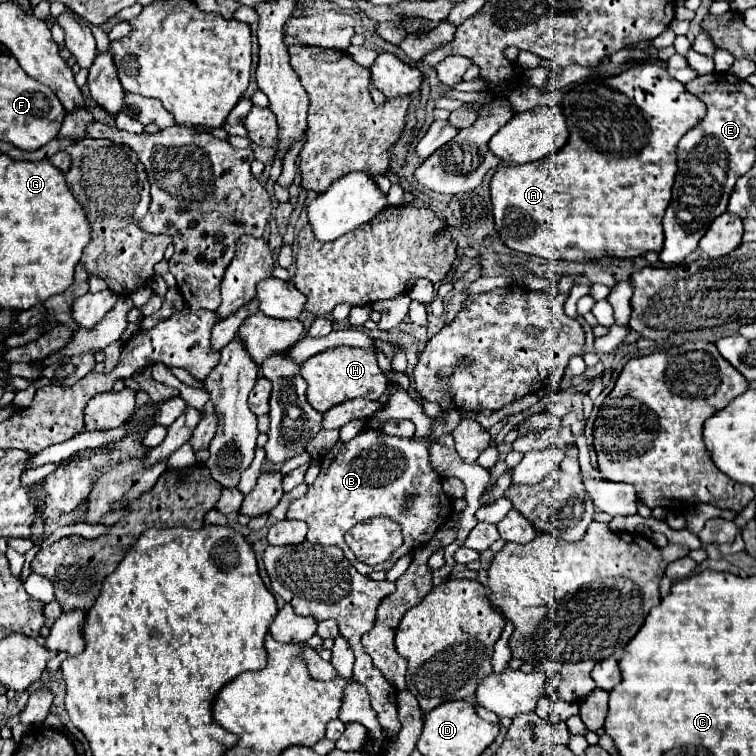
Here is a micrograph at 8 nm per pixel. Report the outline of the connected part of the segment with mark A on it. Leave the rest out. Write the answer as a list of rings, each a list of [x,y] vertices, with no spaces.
[[[637,62],[637,64],[633,64],[631,68],[627,68],[625,72],[617,74],[617,76],[591,78],[591,80],[575,84],[563,98],[563,116],[567,120],[569,140],[559,152],[555,152],[555,154],[551,154],[543,160],[537,160],[533,164],[501,166],[491,178],[491,204],[493,204],[495,228],[497,228],[503,244],[517,250],[517,252],[525,252],[525,254],[545,258],[547,262],[559,262],[559,260],[583,262],[583,260],[599,260],[603,256],[635,258],[635,256],[643,256],[651,250],[661,252],[661,248],[663,248],[661,220],[663,220],[663,214],[669,206],[673,178],[675,178],[675,172],[677,172],[675,150],[677,150],[679,138],[683,138],[683,134],[689,132],[705,116],[705,104],[697,96],[687,92],[687,88],[679,80],[675,80],[661,62]]]

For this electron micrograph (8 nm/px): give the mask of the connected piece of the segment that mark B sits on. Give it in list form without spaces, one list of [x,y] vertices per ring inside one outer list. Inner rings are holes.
[[[455,408],[443,410],[443,418],[431,420],[431,434],[425,438],[397,438],[387,434],[377,434],[377,430],[365,428],[361,430],[353,440],[349,442],[337,442],[337,446],[327,452],[321,460],[321,472],[317,480],[309,486],[309,492],[293,500],[287,518],[289,520],[303,520],[309,526],[309,542],[319,544],[333,544],[339,546],[349,560],[353,560],[353,566],[361,574],[369,574],[373,570],[389,570],[393,564],[429,542],[429,538],[435,534],[437,528],[441,528],[453,514],[453,500],[443,492],[441,476],[429,462],[429,448],[433,442],[437,442],[445,434],[453,434],[453,430],[461,422],[461,414]],[[407,496],[415,496],[409,510],[401,510],[401,504]],[[369,516],[387,516],[395,522],[399,522],[405,544],[383,564],[369,566],[361,560],[355,560],[353,554],[349,554],[347,544],[343,540],[343,534],[355,526],[357,522],[367,520]]]

